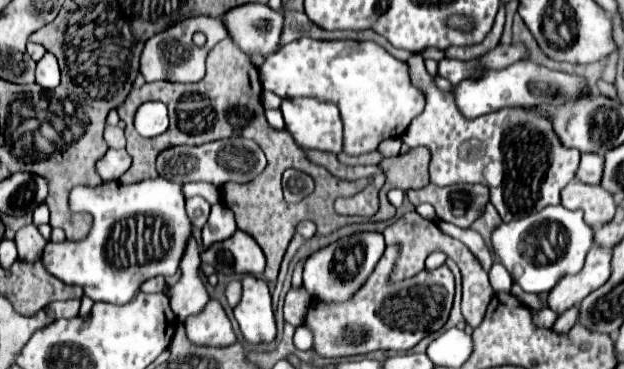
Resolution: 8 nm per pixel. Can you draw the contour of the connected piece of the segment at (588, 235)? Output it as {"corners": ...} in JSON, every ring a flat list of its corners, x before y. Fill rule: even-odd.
{"corners":[[563,206,543,208,537,214,501,224,493,232,495,256,509,270,513,280,517,280,525,292,533,294,549,292,565,274,577,274,583,268,585,256,593,242,593,228,585,224,583,212,573,212]]}

